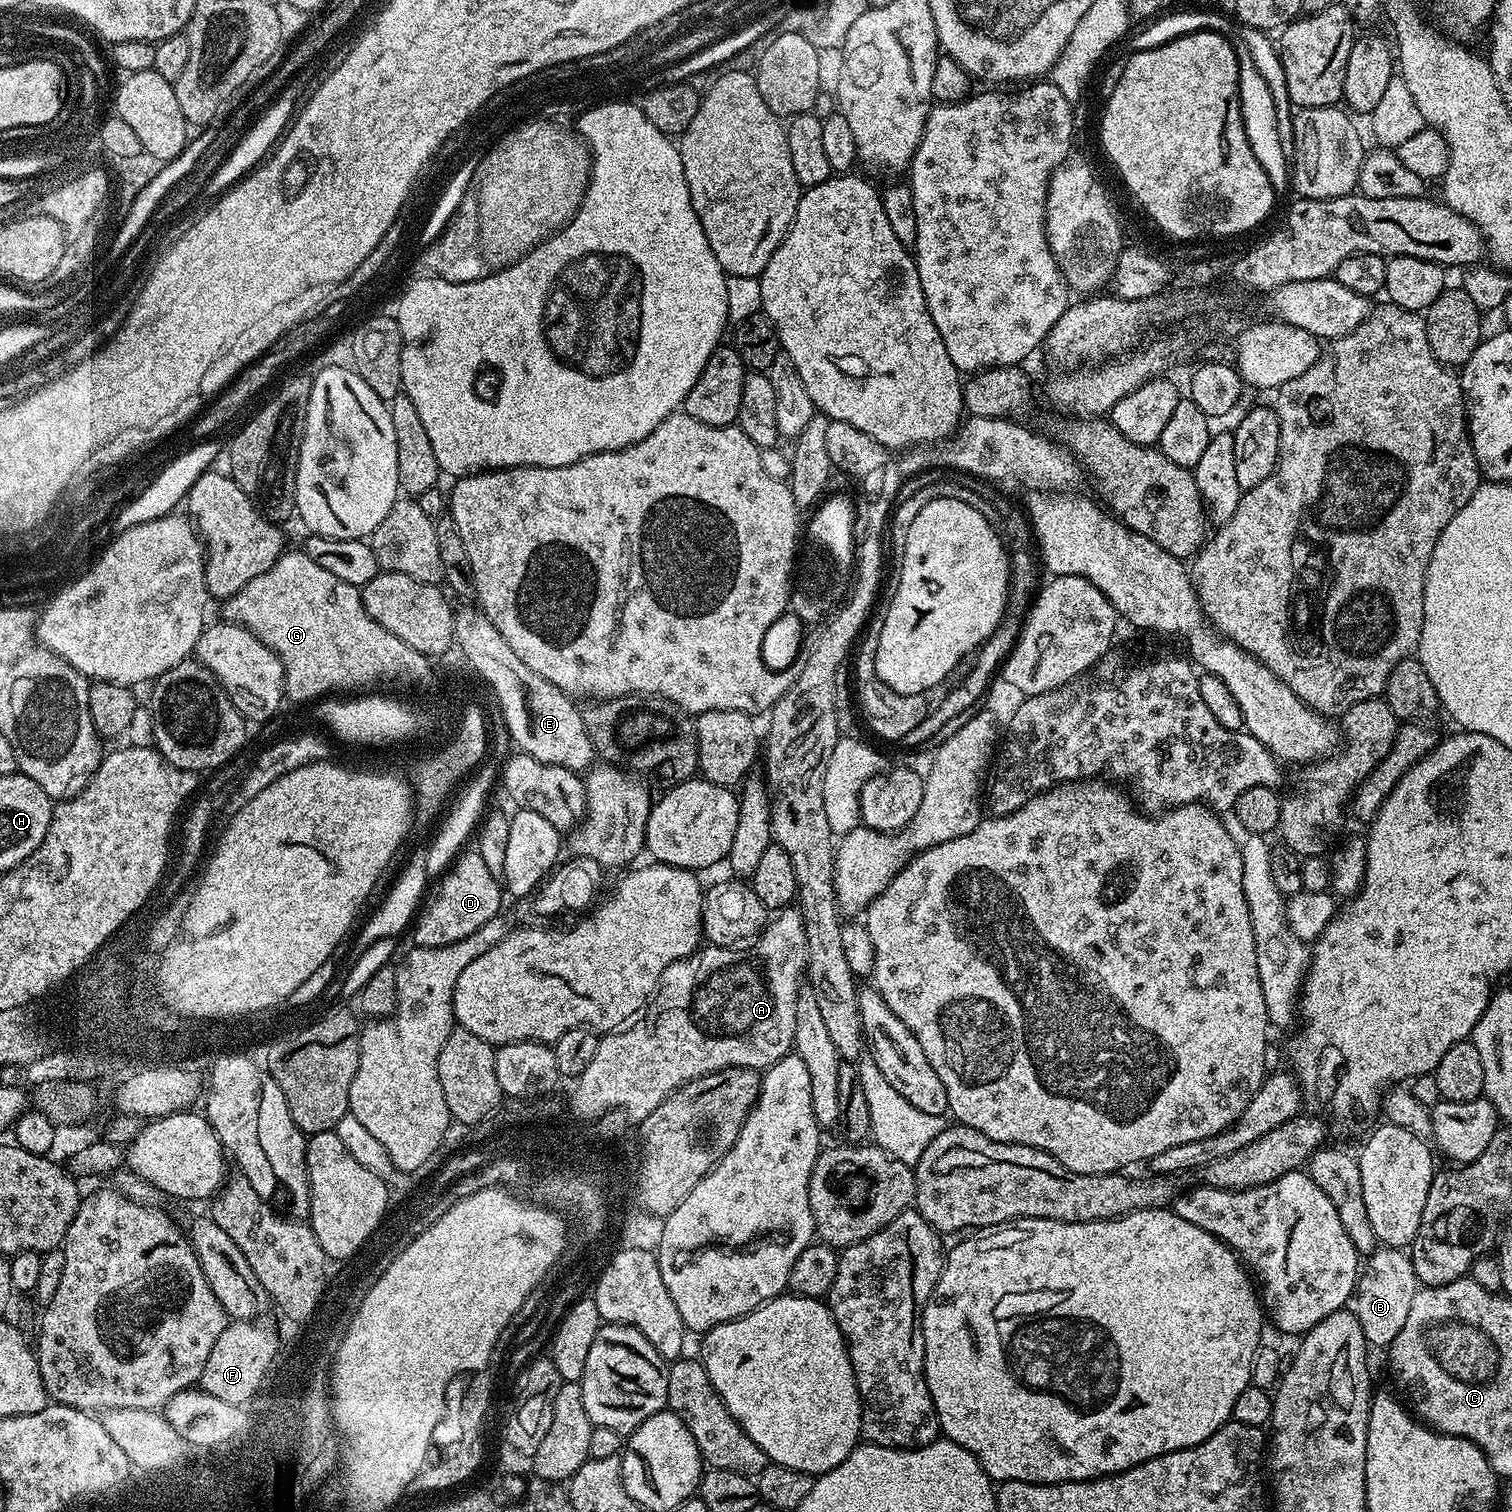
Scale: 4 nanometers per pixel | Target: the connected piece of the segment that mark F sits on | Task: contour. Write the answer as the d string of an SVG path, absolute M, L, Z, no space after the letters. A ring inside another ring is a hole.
M237 1320L228 1323L222 1334L218 1334L218 1342L214 1342L214 1350L210 1350L210 1358L206 1358L206 1366L198 1381L201 1389L224 1402L239 1406L248 1404L247 1400L259 1390L276 1356L275 1334L258 1323Z

